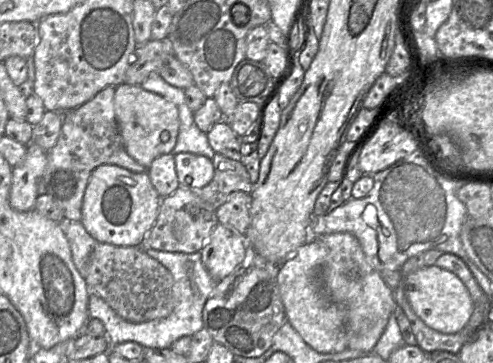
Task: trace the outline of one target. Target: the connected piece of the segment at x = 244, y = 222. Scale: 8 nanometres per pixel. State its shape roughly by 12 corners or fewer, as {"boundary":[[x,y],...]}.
{"boundary":[[232,192],[216,209],[218,223],[245,237],[251,193]]}

